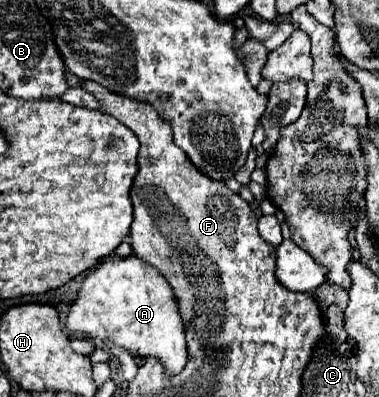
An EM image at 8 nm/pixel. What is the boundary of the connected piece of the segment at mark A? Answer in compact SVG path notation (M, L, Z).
M137 256L123 260L101 260L93 270L71 306L67 316L67 330L105 344L117 344L131 356L155 356L167 376L179 374L187 364L187 346L183 320L177 310L177 298L167 286L167 280Z

